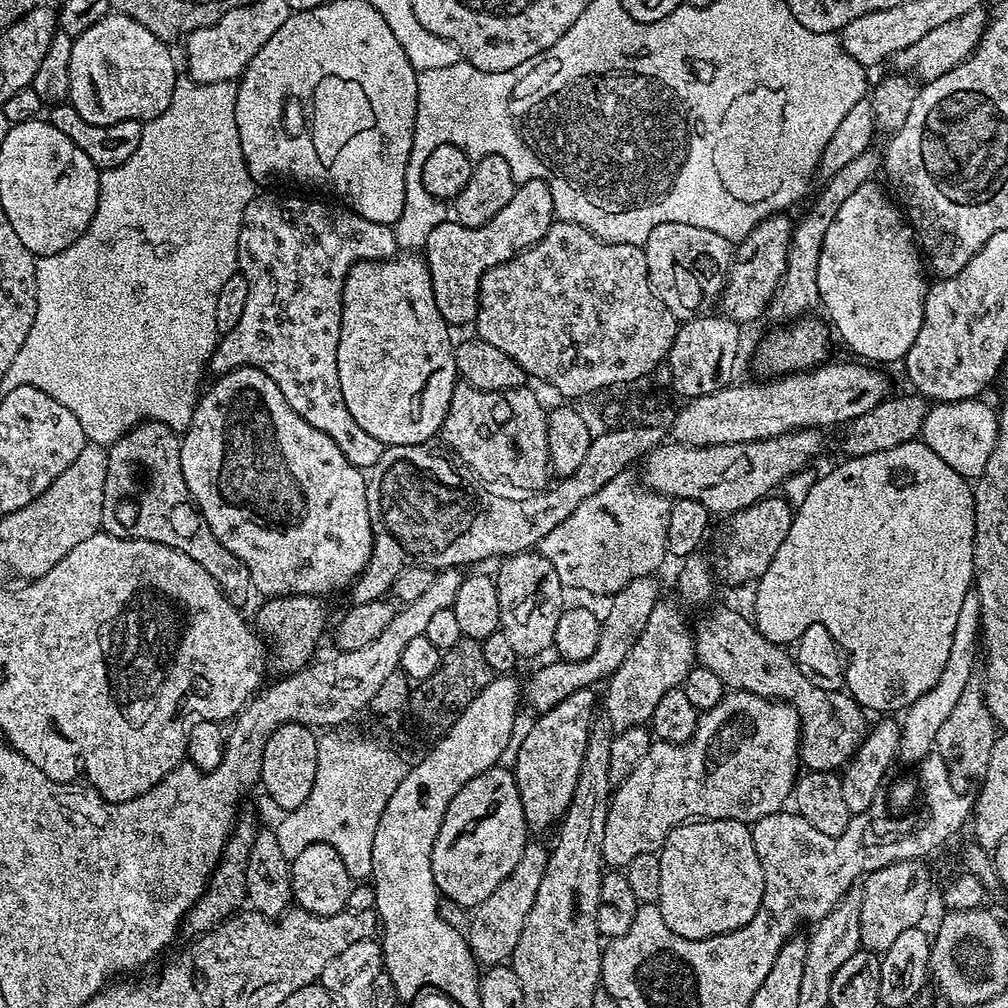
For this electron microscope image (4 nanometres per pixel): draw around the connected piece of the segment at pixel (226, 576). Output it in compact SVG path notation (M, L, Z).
M149 420L141 422L136 427L117 438L107 449L108 469L106 470L106 490L102 502L102 528L112 536L131 538L133 540L149 540L170 546L198 562L214 582L222 590L222 594L231 603L244 606L248 595L253 595L250 570L238 559L218 538L214 538L214 530L204 521L204 516L196 507L196 501L188 492L186 478L182 474L182 458L180 457L181 437L173 432L168 425Z

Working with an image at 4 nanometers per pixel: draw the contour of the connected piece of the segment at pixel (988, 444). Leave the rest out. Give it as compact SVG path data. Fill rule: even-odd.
M983 399L950 400L936 402L931 405L924 419L922 439L950 470L958 470L965 480L975 482L982 474L990 450L994 450L994 442L998 438L998 412L995 407L983 404Z

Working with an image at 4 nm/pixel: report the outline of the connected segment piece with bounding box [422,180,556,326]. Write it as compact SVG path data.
M530 180L521 183L516 189L514 198L510 198L510 202L506 202L506 206L502 206L502 210L498 210L498 214L494 214L494 218L490 218L490 222L486 222L482 226L467 228L457 224L451 218L445 218L441 224L434 225L429 230L428 237L424 240L422 255L428 261L430 278L434 286L434 300L444 321L449 326L456 326L456 324L471 325L478 314L480 283L486 274L486 270L514 258L520 252L525 252L531 244L538 243L554 222L555 216L554 198L550 186L545 180Z

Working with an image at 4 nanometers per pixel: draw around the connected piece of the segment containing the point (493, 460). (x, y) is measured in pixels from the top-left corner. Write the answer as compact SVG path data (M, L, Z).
M457 383L450 398L450 410L446 410L442 429L443 443L468 465L485 484L525 488L531 494L549 487L550 465L548 462L548 414L549 409L540 405L540 400L532 392L524 392L523 387L513 388L511 392L483 392L470 384Z

